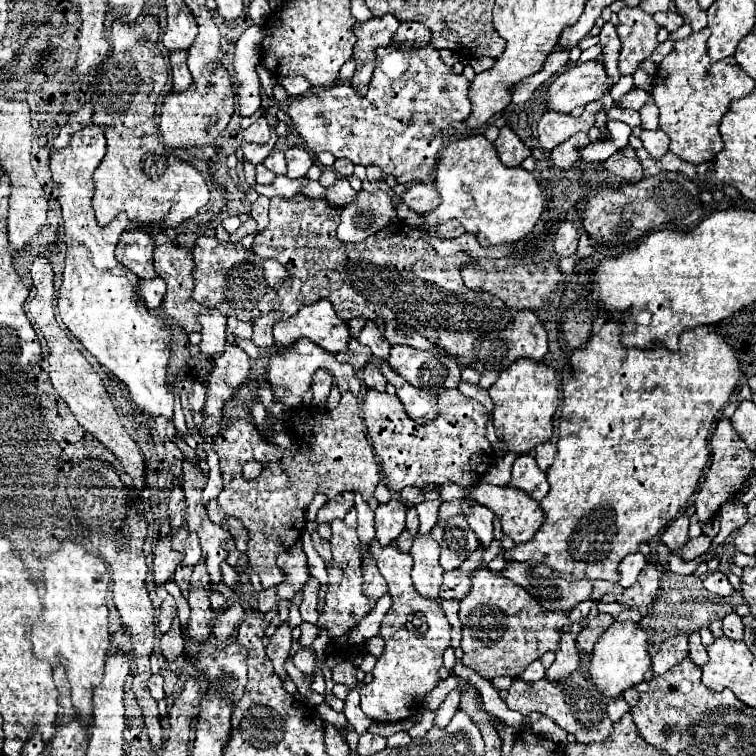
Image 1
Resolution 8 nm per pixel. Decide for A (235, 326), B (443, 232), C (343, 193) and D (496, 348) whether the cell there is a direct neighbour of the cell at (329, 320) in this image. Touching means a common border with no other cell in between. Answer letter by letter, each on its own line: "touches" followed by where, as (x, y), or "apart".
A: apart
B: apart
C: apart
D: touches (315, 302)

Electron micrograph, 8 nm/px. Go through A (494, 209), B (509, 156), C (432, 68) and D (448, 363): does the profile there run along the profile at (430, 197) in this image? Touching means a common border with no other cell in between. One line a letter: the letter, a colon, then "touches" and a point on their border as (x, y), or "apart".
A: touches (439, 198)
B: apart
C: touches (419, 182)
D: apart

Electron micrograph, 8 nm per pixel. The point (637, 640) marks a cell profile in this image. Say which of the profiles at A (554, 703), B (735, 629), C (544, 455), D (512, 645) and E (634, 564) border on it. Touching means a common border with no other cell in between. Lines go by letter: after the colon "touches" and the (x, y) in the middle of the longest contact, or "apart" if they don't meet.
A: touches (593, 685)
B: apart
C: apart
D: apart
E: apart

